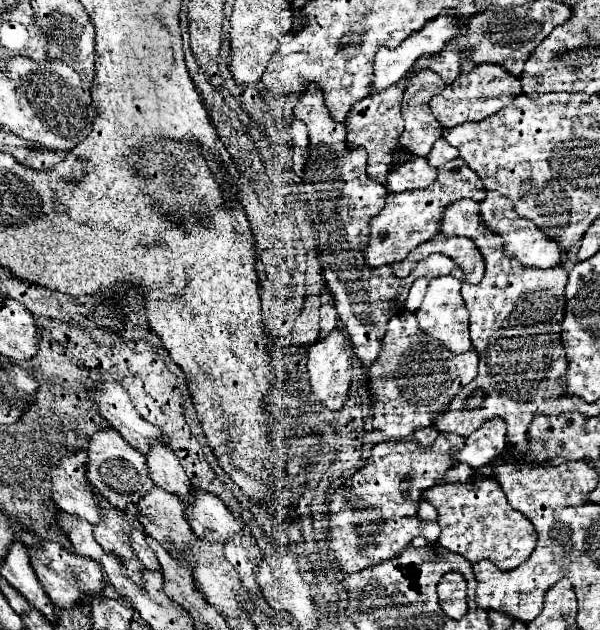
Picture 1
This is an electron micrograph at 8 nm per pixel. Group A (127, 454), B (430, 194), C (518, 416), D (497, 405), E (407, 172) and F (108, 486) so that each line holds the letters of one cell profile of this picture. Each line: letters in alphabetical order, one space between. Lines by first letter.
A F
B
C D
E

